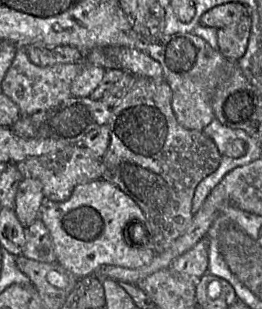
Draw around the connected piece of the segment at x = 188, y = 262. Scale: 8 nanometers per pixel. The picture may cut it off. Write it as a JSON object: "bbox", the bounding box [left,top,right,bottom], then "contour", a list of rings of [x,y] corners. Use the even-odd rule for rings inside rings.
{"bbox":[171,239,209,281],"contour":[[[201,239],[193,248],[175,259],[171,265],[172,271],[180,277],[190,277],[197,281],[208,273],[209,240]]]}

